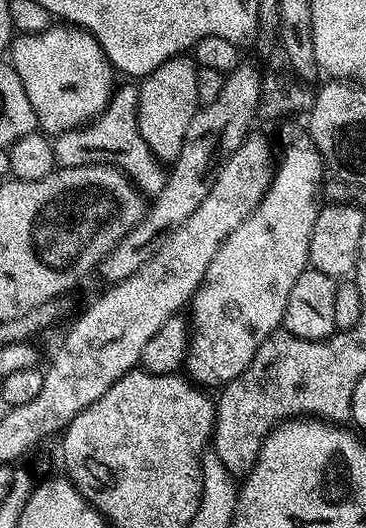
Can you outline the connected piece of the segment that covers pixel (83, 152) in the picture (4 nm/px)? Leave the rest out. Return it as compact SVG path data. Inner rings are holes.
M118 86L105 110L96 119L75 131L68 131L52 140L53 161L57 167L96 167L108 165L122 171L142 196L152 197L163 189L166 168L154 158L139 133L137 106L139 90L136 86Z

